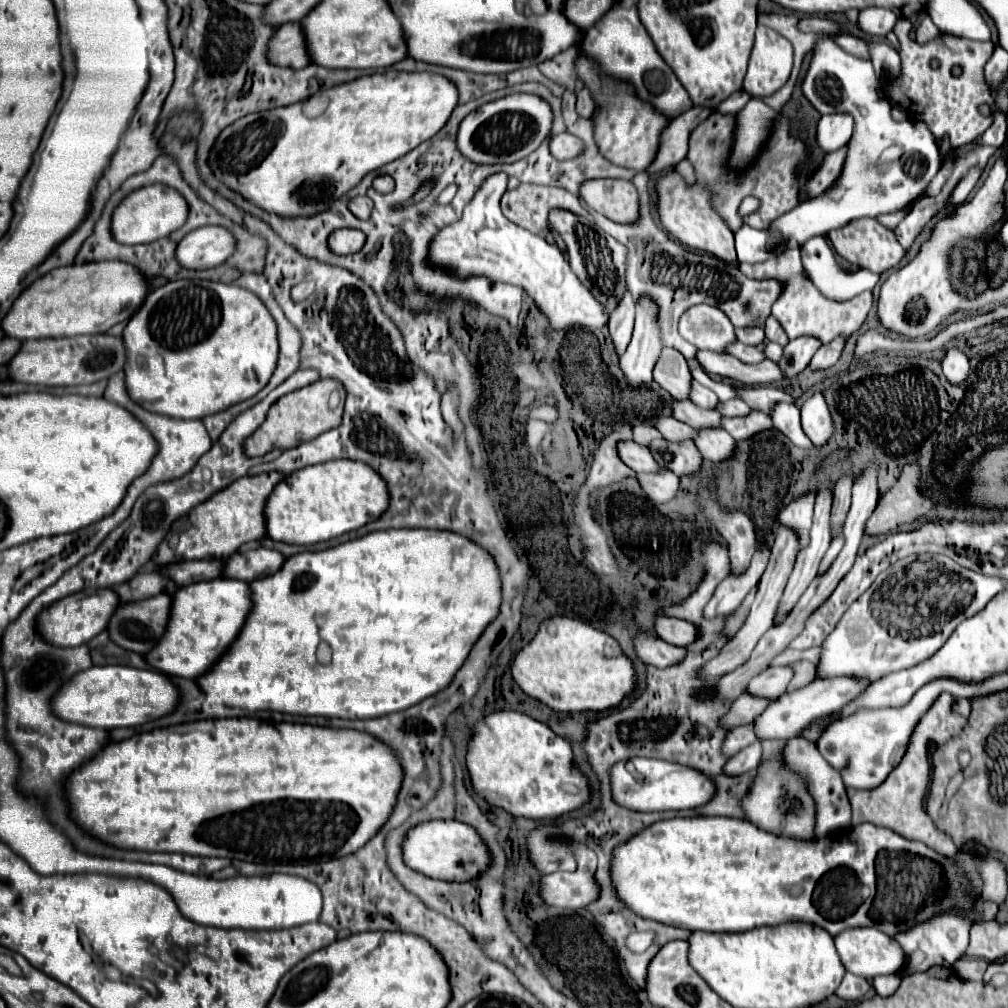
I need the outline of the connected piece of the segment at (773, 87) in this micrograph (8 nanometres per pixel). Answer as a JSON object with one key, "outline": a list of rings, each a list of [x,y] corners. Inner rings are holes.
{"outline":[[[758,26],[744,90],[752,96],[770,96],[784,86],[792,70],[792,46],[778,32]]]}

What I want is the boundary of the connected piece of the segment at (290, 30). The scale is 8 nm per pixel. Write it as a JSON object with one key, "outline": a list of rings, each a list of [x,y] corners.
{"outline":[[[292,22],[292,24],[278,28],[268,42],[266,56],[272,66],[292,68],[292,70],[304,68],[310,60],[308,60],[306,46],[304,46],[304,40],[300,34],[300,22],[298,24]]]}

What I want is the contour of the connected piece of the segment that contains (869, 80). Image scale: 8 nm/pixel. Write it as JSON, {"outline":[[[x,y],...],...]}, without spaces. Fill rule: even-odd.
{"outline":[[[820,40],[814,48],[810,70],[802,82],[802,92],[820,114],[850,114],[854,118],[854,134],[848,142],[842,174],[826,192],[802,200],[796,208],[776,218],[768,228],[756,230],[742,226],[736,232],[738,262],[764,262],[784,250],[800,248],[812,236],[822,236],[834,228],[842,228],[856,218],[878,218],[882,214],[900,212],[924,194],[942,166],[936,138],[922,122],[912,124],[892,118],[890,102],[886,102],[878,90],[878,78],[870,60],[850,56],[840,46]],[[888,162],[892,164],[892,172],[890,166],[886,168]],[[876,166],[886,170],[882,172]]]}

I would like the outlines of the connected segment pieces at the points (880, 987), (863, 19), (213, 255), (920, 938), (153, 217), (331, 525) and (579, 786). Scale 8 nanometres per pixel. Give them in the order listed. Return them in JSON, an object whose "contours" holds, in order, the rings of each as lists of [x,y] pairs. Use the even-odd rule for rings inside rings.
{"contours":[[[[900,970],[900,972],[896,972],[896,974],[876,976],[876,978],[874,978],[874,988],[876,988],[876,994],[880,994],[880,996],[890,996],[890,994],[894,994],[904,974],[906,974],[906,972],[904,972],[904,970]]],[[[864,8],[858,16],[858,26],[872,36],[886,36],[894,28],[896,20],[898,18],[886,8]]],[[[204,226],[186,234],[176,246],[176,260],[190,270],[220,266],[234,252],[234,238],[220,226]]],[[[954,908],[932,916],[930,920],[912,926],[906,932],[898,932],[894,940],[902,946],[907,965],[920,965],[920,972],[926,972],[930,966],[952,966],[966,952],[970,928],[974,924],[970,918],[964,916],[968,914],[962,908]]],[[[152,184],[138,188],[136,192],[130,192],[114,210],[112,222],[110,222],[110,232],[116,242],[126,244],[126,246],[136,246],[136,244],[148,244],[160,238],[166,238],[174,230],[178,230],[186,222],[188,206],[184,198],[170,186],[164,184]]],[[[332,460],[300,468],[278,482],[264,508],[266,536],[286,544],[316,544],[356,530],[378,518],[388,506],[384,480],[364,462]]],[[[500,710],[480,718],[468,740],[466,768],[476,794],[512,816],[558,818],[582,806],[588,798],[588,784],[574,766],[570,744],[544,722],[522,712]]]]}

